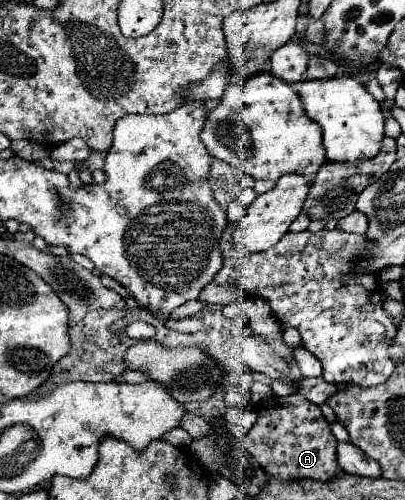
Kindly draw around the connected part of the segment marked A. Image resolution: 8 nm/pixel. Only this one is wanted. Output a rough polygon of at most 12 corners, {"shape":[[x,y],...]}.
{"shape":[[301,394],[269,398],[243,440],[285,482],[335,478],[337,440]]}

